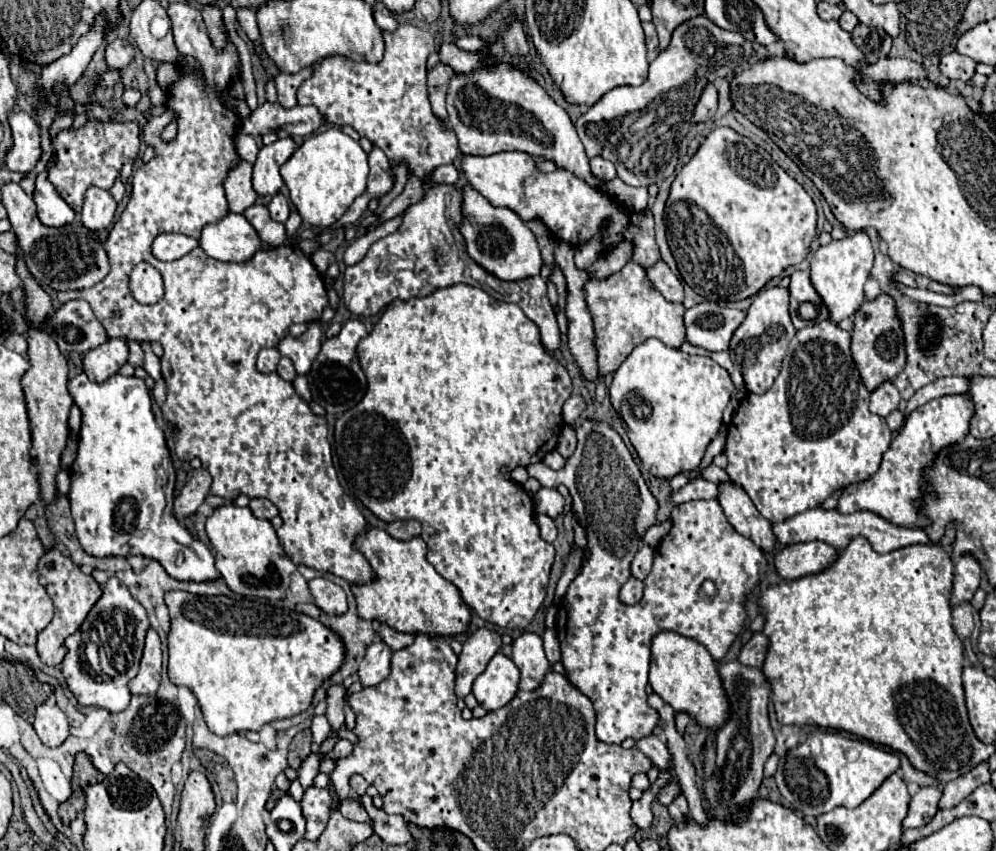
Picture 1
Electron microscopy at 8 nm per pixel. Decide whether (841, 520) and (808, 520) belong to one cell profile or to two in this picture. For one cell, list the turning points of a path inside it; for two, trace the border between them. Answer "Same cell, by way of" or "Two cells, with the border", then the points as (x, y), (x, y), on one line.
Same cell, by way of (832, 518)

